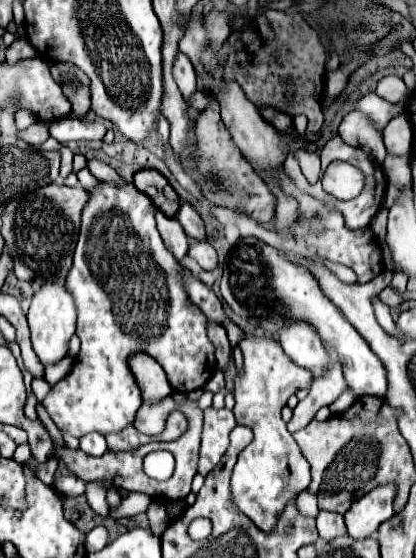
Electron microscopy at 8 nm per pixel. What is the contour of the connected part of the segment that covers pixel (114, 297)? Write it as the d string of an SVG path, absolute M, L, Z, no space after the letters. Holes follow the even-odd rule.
M100 181L92 191L88 191L88 195L90 199L86 201L86 209L82 209L82 225L80 225L78 245L74 251L74 265L66 277L66 289L76 301L76 311L78 311L76 335L82 341L82 349L78 353L78 359L70 375L52 385L50 393L42 401L44 409L48 411L56 427L76 439L92 431L100 435L118 433L134 421L136 411L143 402L128 365L128 359L134 353L148 353L150 357L154 357L166 371L172 389L182 393L202 389L216 371L214 345L206 335L208 319L190 301L182 285L184 269L174 259L174 255L168 253L168 249L160 239L154 219L156 207L152 199L148 195L142 195L142 191L134 187L134 183L118 187L116 183ZM162 307L168 307L166 309L168 323L164 331L162 331Z

